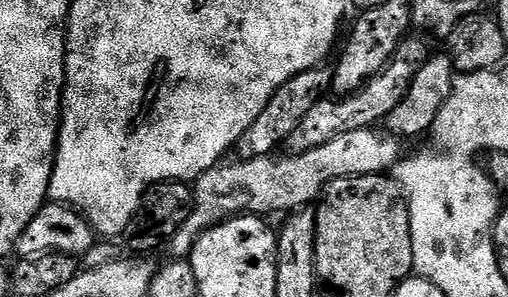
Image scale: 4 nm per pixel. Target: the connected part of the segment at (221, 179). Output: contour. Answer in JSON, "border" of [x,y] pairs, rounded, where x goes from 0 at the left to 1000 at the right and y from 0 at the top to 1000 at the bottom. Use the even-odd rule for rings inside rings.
{"border":[[[722,428],[689,448],[673,448],[673,461],[657,461],[657,475],[642,475],[642,488],[626,488],[622,502],[610,502],[593,522],[537,515],[518,522],[506,535],[472,535],[463,542],[465,549],[435,542],[423,562],[406,569],[396,589],[386,593],[378,650],[378,724],[366,731],[366,744],[339,788],[335,808],[339,845],[346,855],[341,862],[370,865],[378,845],[378,828],[386,818],[386,805],[404,774],[445,747],[457,727],[506,724],[533,731],[531,724],[543,724],[549,710],[573,717],[604,700],[616,677],[628,673],[630,646],[636,643],[652,603],[770,579],[791,532],[787,481],[789,471],[762,434]]]}

